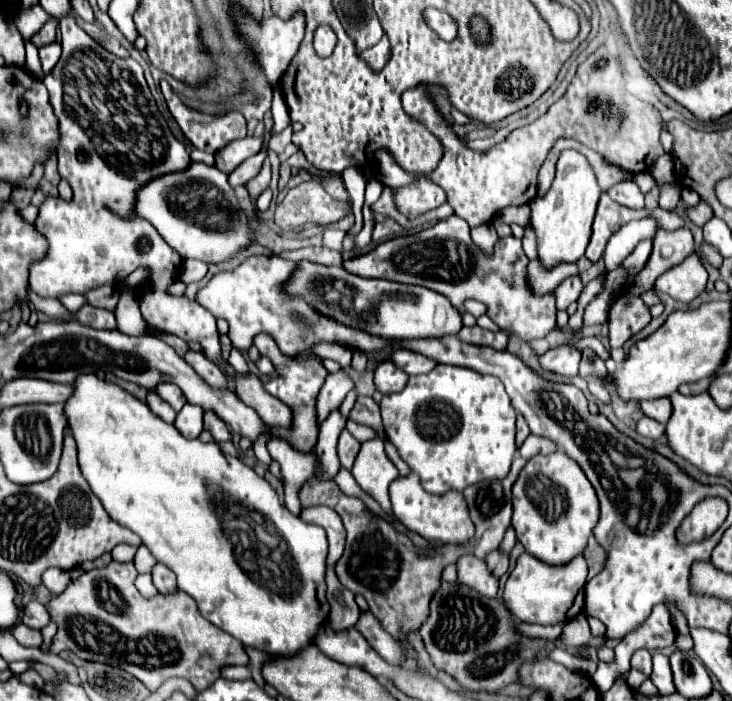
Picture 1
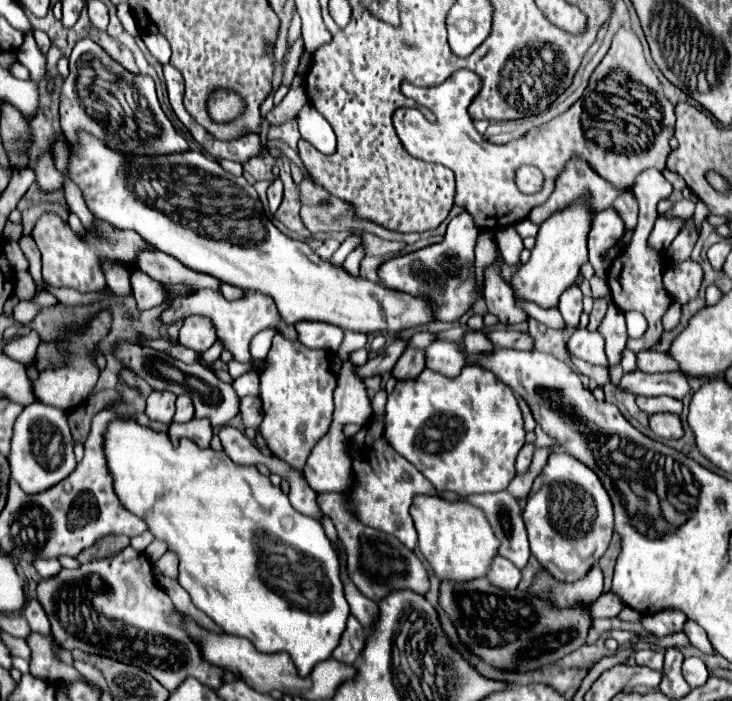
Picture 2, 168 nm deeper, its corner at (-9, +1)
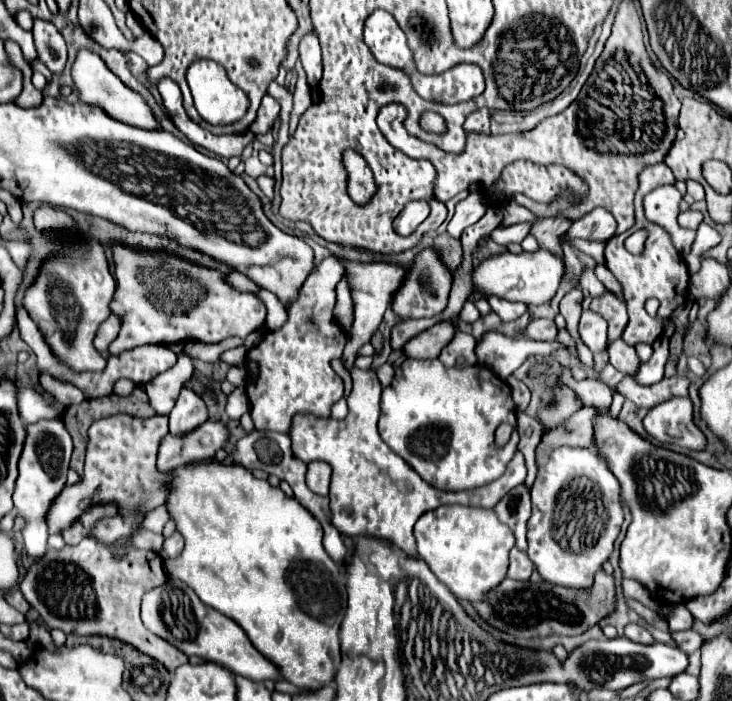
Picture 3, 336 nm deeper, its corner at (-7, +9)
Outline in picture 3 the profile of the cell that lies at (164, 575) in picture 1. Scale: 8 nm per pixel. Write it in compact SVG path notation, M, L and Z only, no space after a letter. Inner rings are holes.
M174 532L170 538L164 540L164 548L162 548L162 554L164 556L178 558L182 554L182 550L184 550L184 538L182 538L182 534Z

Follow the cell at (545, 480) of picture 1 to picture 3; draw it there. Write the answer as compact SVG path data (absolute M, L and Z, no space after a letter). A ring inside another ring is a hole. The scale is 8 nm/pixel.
M556 448L546 460L538 462L538 476L532 486L532 516L528 520L528 554L540 576L556 586L586 590L594 584L596 572L610 558L614 540L624 522L620 484L610 474L608 464L590 448ZM616 488L616 516L612 512L612 492Z

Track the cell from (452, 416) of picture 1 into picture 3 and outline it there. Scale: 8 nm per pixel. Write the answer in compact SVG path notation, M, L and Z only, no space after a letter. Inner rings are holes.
M408 358L396 368L396 376L390 386L382 390L380 400L380 438L402 458L406 460L430 486L438 490L472 490L500 478L516 452L518 432L514 430L510 440L504 446L496 446L494 432L496 428L508 422L516 428L516 408L510 396L510 386L494 376L486 366L470 368L446 368L438 360L416 360Z

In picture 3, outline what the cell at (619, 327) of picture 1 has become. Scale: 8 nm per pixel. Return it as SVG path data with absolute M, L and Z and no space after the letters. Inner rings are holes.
M660 162L660 164L654 164L654 166L648 166L640 172L640 186L638 186L638 192L636 192L636 198L634 198L634 208L636 208L636 222L630 230L626 230L624 234L618 234L614 236L608 244L606 244L606 266L608 270L620 280L620 284L624 286L624 300L628 304L628 314L630 314L630 322L622 334L622 340L628 344L628 346L636 346L638 342L646 342L646 344L652 344L654 340L658 340L662 336L662 330L664 330L664 320L670 318L670 314L688 300L688 280L690 280L690 274L688 274L688 266L686 266L686 260L680 256L680 252L674 248L668 232L656 224L650 224L644 216L644 210L642 210L642 200L644 196L658 188L658 186L664 186L664 184L670 184L670 182L676 182L674 180L674 174L672 170ZM640 228L646 228L648 230L648 240L646 240L646 248L644 248L644 254L642 256L634 256L634 254L628 254L626 248L624 248L624 240L640 230ZM648 298L656 298L660 302L660 308L658 308L658 314L652 318L648 316L646 308L644 308L644 302Z

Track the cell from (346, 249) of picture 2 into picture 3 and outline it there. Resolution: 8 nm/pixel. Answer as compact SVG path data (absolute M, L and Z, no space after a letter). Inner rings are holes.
M328 256L310 272L302 284L298 298L286 306L288 320L282 328L266 334L246 356L246 394L250 400L250 414L258 430L274 430L286 434L296 412L310 412L316 416L330 416L332 404L342 398L342 380L332 370L330 362L342 358L346 344L344 330L334 320L336 284L342 278L342 266L336 256Z

